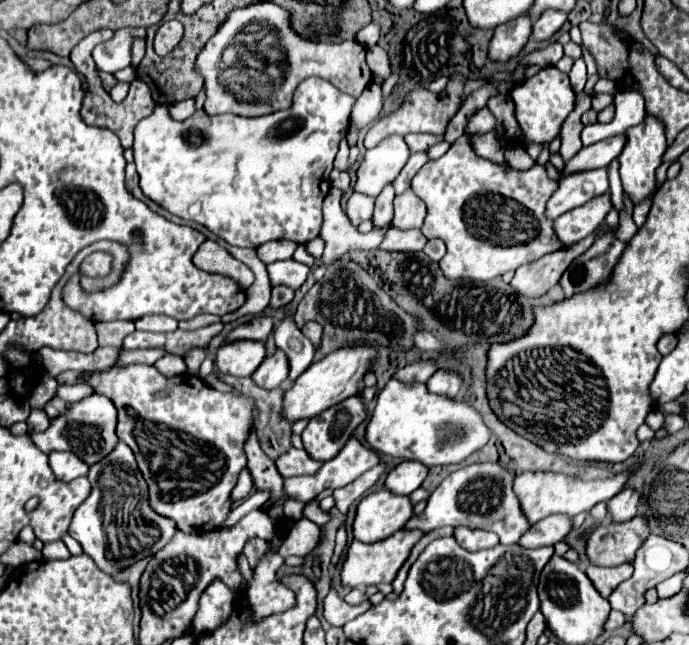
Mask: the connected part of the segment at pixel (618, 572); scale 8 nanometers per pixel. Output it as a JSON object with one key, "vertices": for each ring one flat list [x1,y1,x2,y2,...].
{"vertices":[[631,562,615,566,615,568,601,568,601,566,589,566,587,568,589,580,595,584,595,588,599,590,599,594,603,598,609,598,611,592,621,582,625,582,627,578,631,578,631,572,633,572,633,564]]}

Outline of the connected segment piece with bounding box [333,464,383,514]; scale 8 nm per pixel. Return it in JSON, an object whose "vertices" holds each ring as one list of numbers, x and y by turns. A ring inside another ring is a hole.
{"vertices":[[377,464,375,468,371,468,369,472,365,472,363,476,359,476,355,482,351,482,351,484,347,484,347,486,343,486,343,488,337,488,337,490,333,492,335,506,345,514,347,508,349,508,355,500,359,500,359,498,377,482,377,478,381,476,381,472,383,472,383,466]]}

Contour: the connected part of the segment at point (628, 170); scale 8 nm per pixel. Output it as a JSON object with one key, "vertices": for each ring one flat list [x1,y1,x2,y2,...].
{"vertices":[[647,114,641,124,631,126,625,132,625,138,627,138,627,142,625,142,623,152,619,156,619,162,621,162,619,174,621,174,623,190,631,196,631,200,635,204,639,204,645,196,649,196,655,190,655,170,661,164,661,156,663,156,665,146,667,146,665,130,663,130,663,120,659,120,653,114]]}

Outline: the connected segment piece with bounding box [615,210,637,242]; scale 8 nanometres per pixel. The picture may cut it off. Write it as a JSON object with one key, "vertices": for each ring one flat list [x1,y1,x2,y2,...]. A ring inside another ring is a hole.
{"vertices":[[621,210,621,222,619,222,619,230,615,232,615,236,617,236,621,242,627,242,635,232,637,232,637,226,635,226,633,218,627,216,627,214]]}

